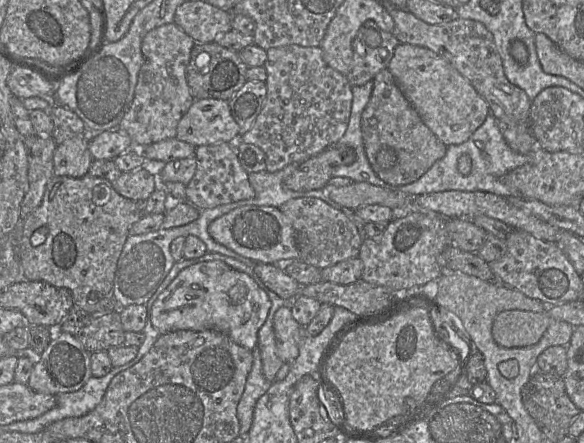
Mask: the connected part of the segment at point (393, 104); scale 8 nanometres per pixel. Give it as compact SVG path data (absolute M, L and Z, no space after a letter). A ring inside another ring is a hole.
M388 68L381 70L372 82L372 94L361 116L367 159L382 181L393 186L410 184L445 155L447 146L422 122Z

